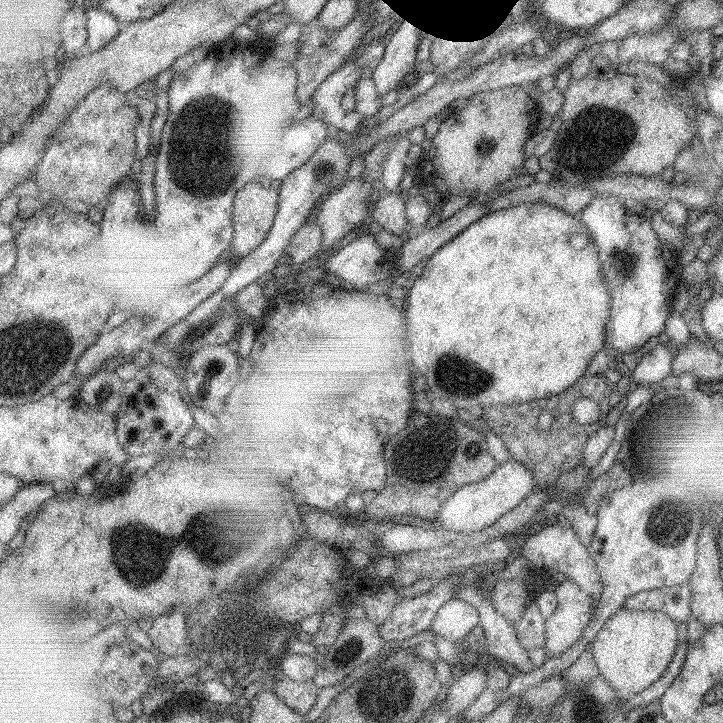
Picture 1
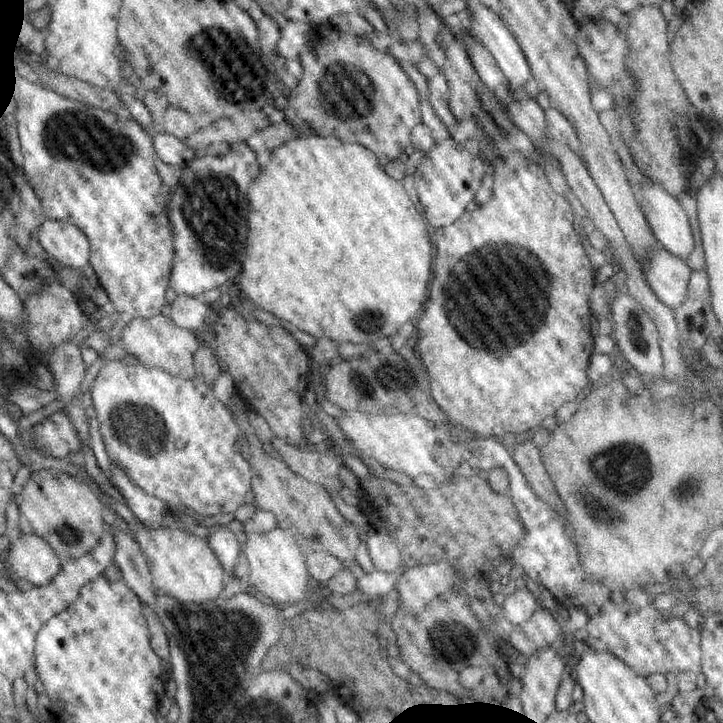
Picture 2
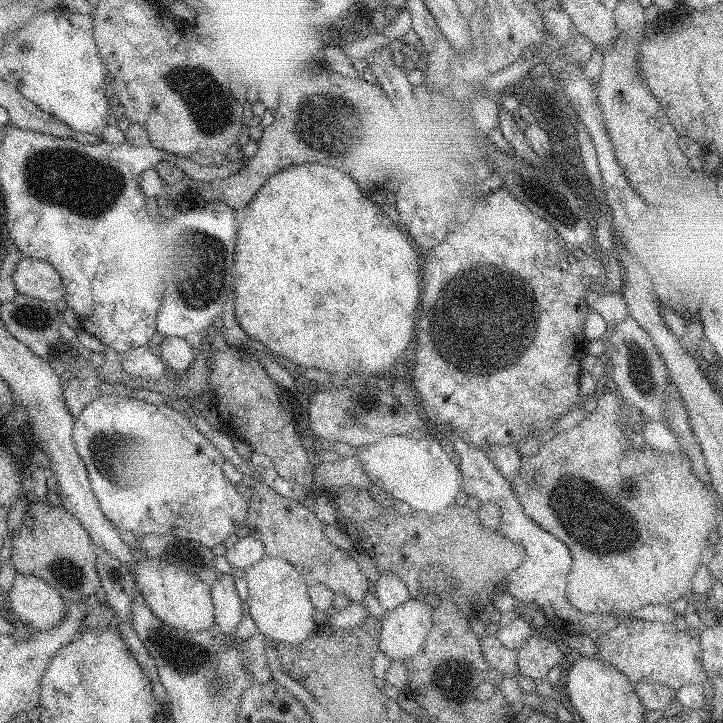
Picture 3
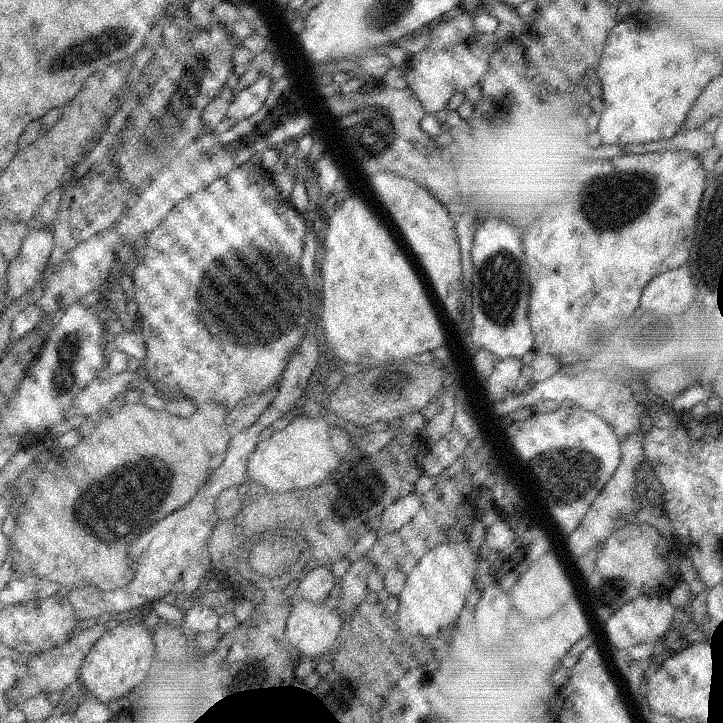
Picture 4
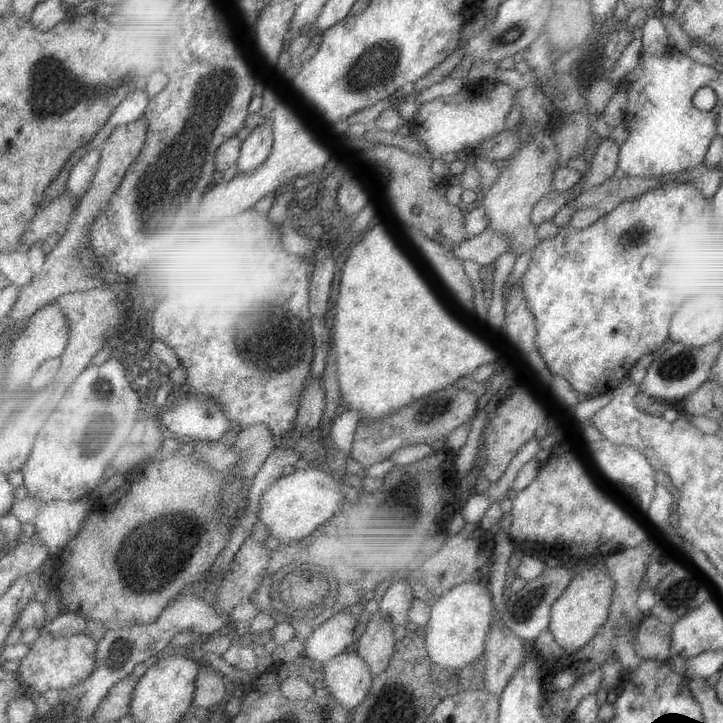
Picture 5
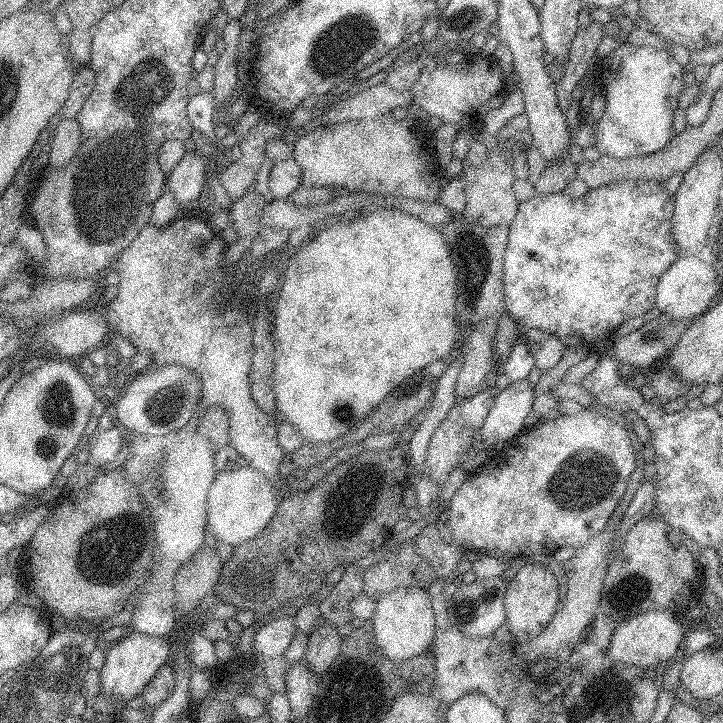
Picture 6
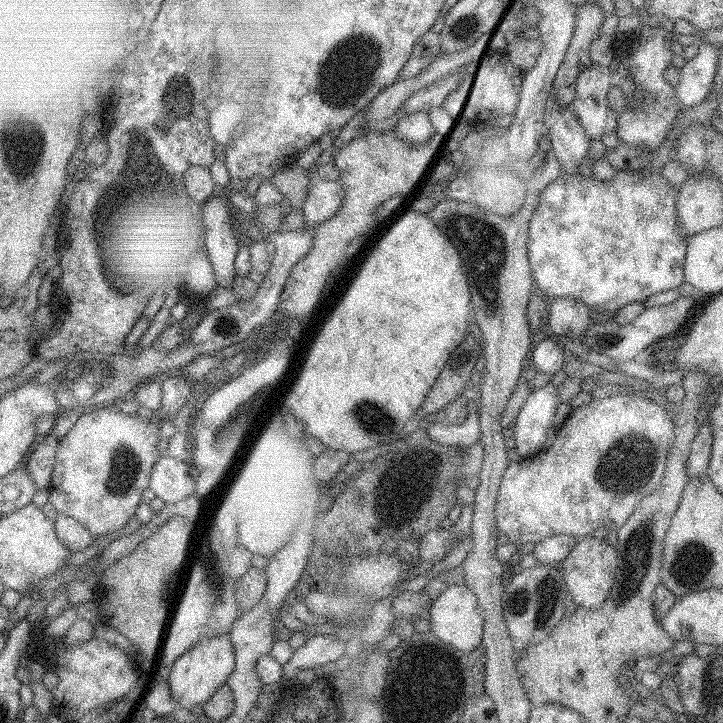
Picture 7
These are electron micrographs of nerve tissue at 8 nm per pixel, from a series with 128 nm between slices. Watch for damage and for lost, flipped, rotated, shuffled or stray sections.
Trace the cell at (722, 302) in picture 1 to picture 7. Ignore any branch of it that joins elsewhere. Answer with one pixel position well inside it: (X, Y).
(714, 259)

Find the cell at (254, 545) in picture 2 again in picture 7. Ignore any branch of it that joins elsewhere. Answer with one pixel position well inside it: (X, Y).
(458, 618)

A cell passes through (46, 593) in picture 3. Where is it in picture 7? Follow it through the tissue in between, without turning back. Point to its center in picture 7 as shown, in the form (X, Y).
(713, 617)

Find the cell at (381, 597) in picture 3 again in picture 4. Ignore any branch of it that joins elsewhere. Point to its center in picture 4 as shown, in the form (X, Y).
(318, 585)

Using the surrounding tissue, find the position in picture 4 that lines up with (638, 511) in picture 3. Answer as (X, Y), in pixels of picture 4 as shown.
(76, 489)

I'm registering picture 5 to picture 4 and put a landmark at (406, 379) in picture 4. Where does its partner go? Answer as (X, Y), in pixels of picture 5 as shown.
(430, 412)

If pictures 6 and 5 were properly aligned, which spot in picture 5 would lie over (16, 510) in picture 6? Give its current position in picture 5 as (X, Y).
(60, 519)

